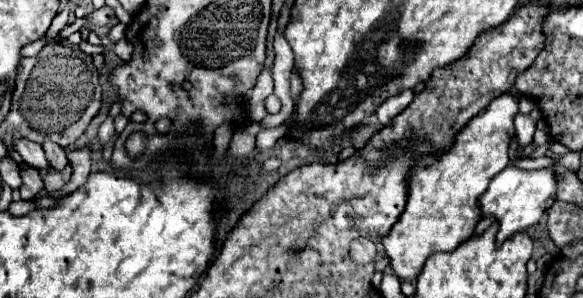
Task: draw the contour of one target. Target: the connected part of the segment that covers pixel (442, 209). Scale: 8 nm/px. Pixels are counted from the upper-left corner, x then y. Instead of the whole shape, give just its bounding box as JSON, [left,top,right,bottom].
[382,94,518,282]

